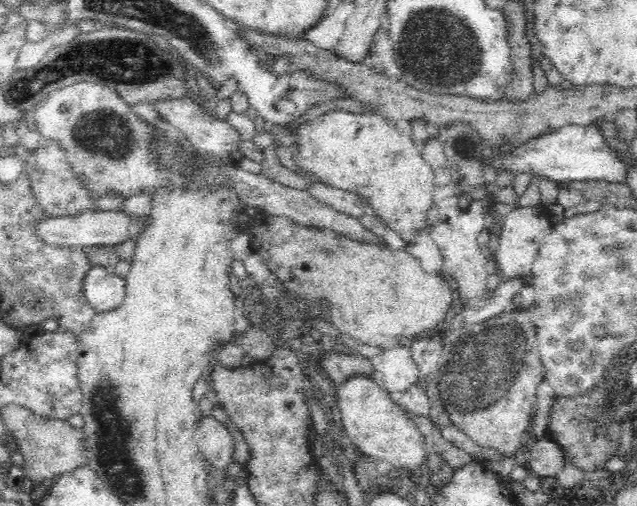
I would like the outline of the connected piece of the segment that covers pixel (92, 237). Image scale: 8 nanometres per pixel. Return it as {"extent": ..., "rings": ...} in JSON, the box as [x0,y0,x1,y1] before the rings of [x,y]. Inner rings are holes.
{"extent":[38,210,152,246],"rings":[[[85,210],[81,214],[53,217],[38,225],[41,239],[52,246],[112,246],[123,244],[127,240],[137,243],[139,236],[145,233],[152,224],[151,216],[129,216],[125,212],[104,212],[103,210]]]}

